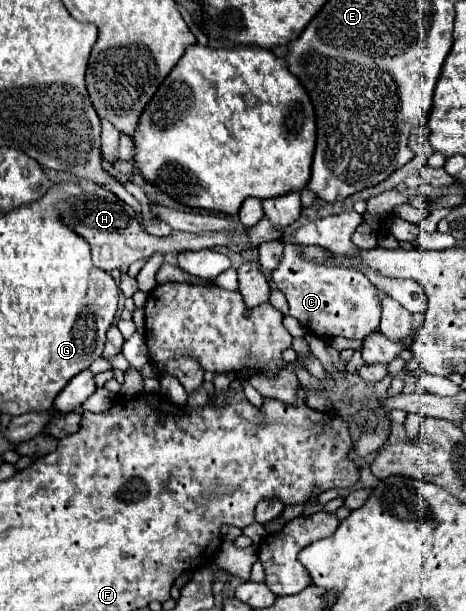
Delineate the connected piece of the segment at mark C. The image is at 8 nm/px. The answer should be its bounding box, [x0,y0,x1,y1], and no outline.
[272,243,382,339]

